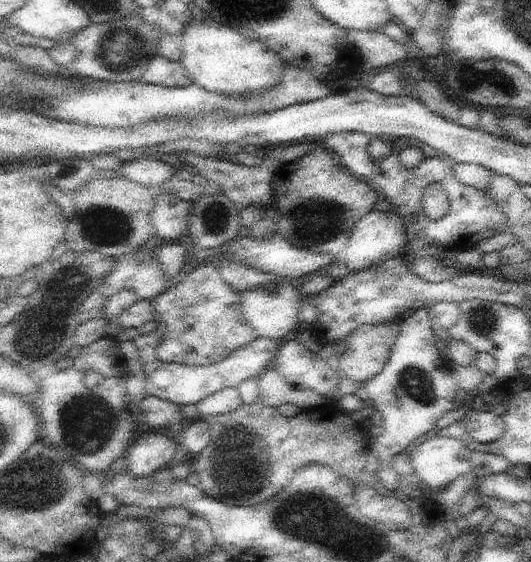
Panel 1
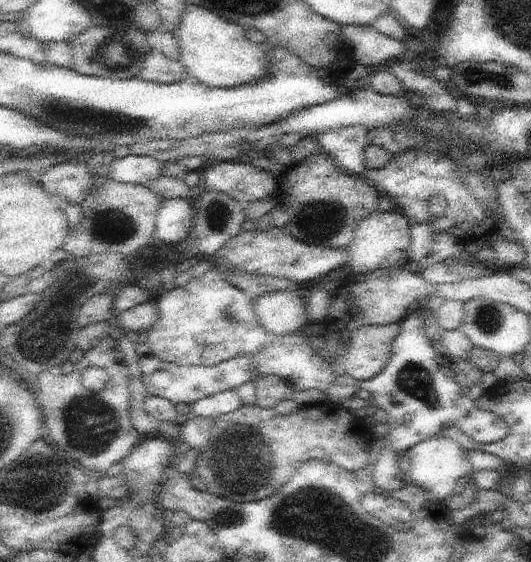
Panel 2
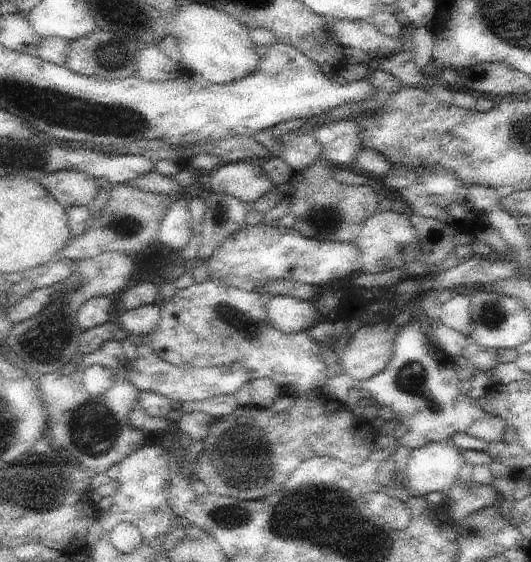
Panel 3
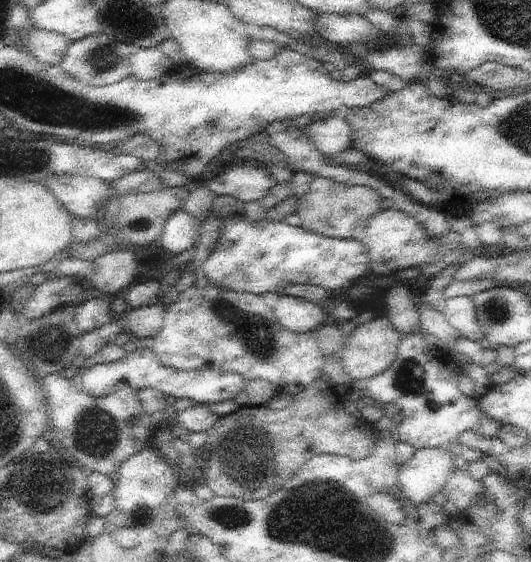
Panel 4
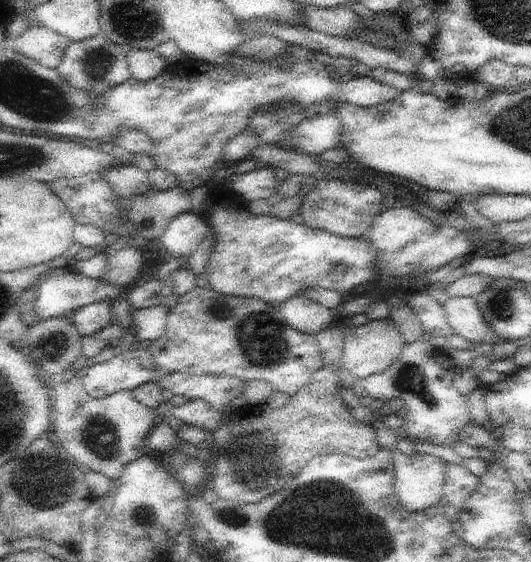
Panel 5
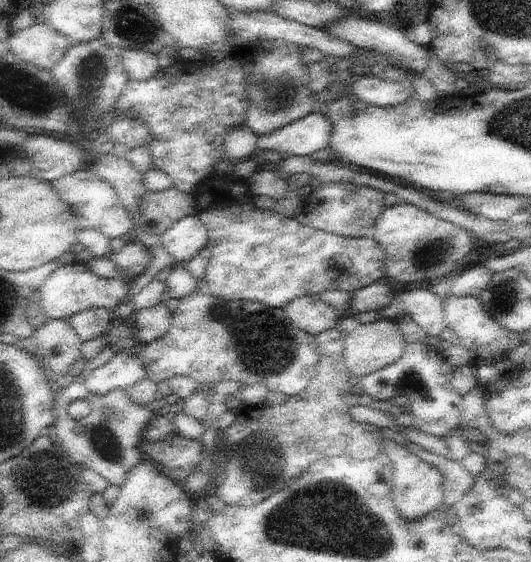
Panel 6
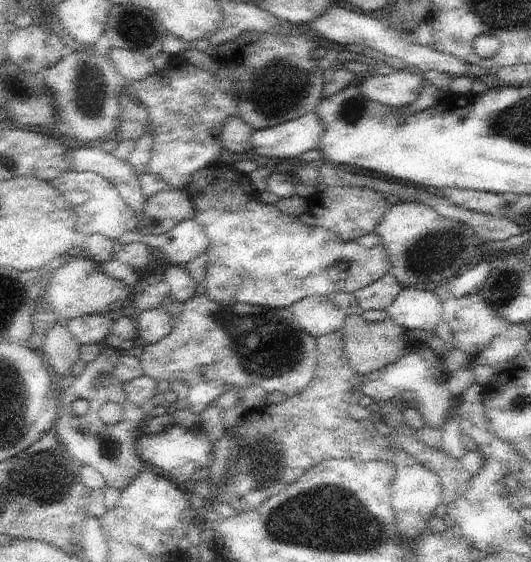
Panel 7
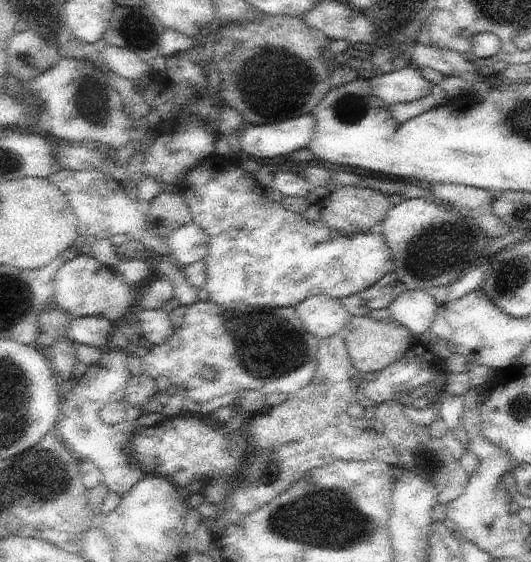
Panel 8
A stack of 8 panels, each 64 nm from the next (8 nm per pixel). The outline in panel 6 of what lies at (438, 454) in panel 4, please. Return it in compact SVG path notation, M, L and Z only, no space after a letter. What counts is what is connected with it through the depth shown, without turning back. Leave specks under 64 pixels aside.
M382 434L382 440L384 440L385 453L394 466L392 500L394 500L395 508L398 508L400 516L416 522L416 520L422 520L422 516L426 516L428 512L441 508L444 480L442 472L434 464L421 460L418 456L408 452L405 447L399 446L392 438L386 438Z

